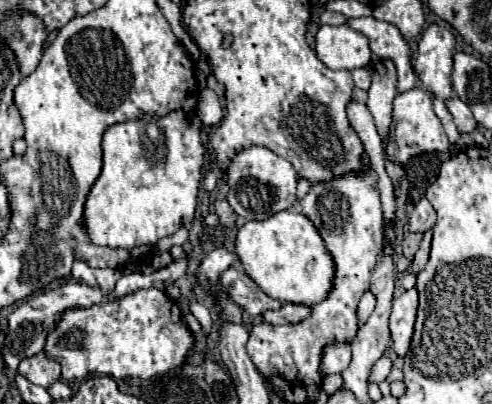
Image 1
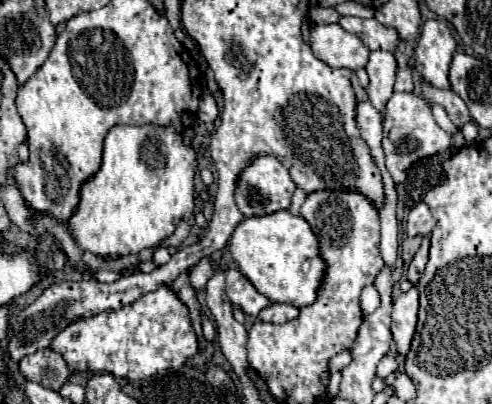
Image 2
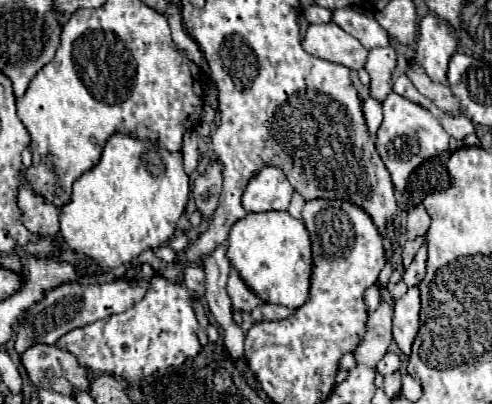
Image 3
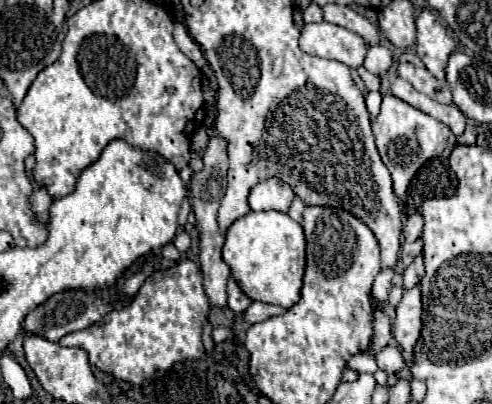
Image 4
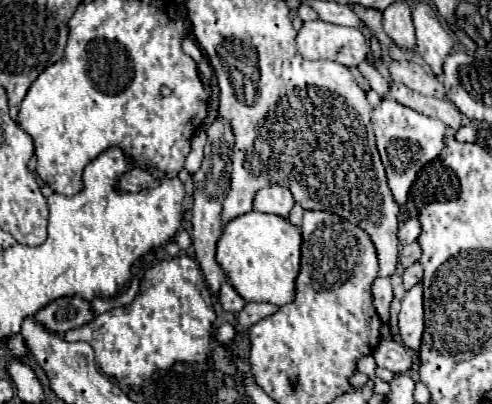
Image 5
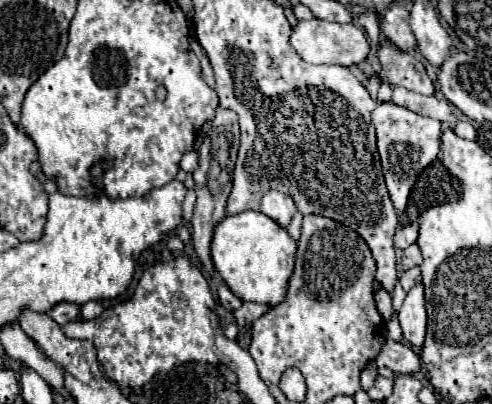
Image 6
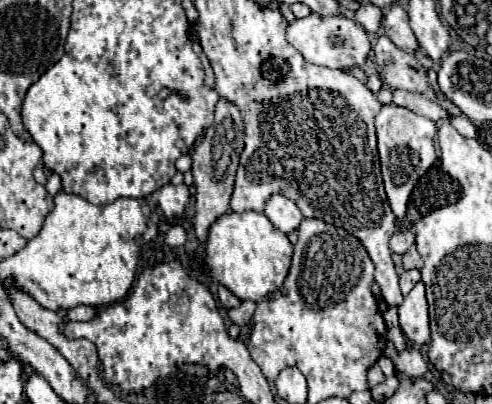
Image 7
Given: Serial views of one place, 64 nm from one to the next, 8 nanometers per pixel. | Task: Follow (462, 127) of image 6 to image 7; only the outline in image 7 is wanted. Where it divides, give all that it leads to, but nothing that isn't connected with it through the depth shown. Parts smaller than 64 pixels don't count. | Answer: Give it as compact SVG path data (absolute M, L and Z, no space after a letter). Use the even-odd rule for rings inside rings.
M451 115L451 124L460 134L462 134L462 136L466 136L468 138L476 137L476 128L465 115Z

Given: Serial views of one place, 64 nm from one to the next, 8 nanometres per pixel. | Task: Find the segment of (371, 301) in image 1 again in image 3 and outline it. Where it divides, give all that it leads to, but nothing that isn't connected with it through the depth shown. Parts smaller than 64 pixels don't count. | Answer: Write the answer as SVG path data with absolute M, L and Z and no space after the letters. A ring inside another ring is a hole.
M370 286L370 288L366 290L366 294L364 294L364 302L366 302L368 310L374 312L374 310L378 308L378 304L380 304L380 290L378 290L376 286Z

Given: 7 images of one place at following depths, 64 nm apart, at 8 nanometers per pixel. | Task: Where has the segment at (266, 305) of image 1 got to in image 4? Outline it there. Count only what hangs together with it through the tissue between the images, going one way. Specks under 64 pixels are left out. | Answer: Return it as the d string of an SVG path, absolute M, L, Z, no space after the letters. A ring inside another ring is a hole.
M234 278L228 280L228 284L226 284L226 294L228 294L228 308L230 308L232 312L236 312L236 314L242 314L242 312L252 304L252 300L240 290L240 286L236 284Z

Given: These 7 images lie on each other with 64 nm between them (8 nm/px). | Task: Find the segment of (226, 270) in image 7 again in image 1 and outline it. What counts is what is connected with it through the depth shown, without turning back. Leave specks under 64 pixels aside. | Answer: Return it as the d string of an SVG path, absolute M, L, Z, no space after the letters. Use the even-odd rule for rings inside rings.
M292 210L278 212L266 220L250 220L238 228L234 252L244 272L258 284L262 292L280 300L312 306L322 302L334 278L334 262L314 224Z

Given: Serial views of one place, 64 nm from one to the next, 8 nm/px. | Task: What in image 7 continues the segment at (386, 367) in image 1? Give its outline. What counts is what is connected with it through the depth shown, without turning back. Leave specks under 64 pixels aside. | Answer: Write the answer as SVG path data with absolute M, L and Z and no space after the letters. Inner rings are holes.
M388 342L384 354L394 360L394 366L396 366L398 374L404 374L404 376L410 376L410 378L422 378L428 372L428 362L422 358L420 350L416 350L416 348L396 352L394 344Z

